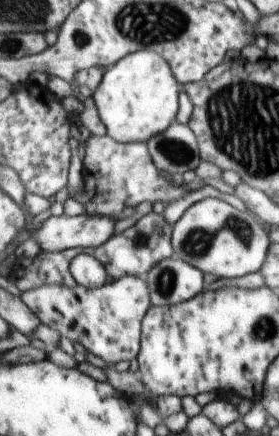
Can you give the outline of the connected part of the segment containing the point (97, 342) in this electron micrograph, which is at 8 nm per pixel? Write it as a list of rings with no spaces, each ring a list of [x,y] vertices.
[[[125,276],[110,281],[101,289],[96,290],[85,289],[79,284],[73,289],[65,285],[43,285],[43,287],[22,292],[21,297],[27,307],[30,307],[31,311],[39,316],[43,325],[59,331],[77,349],[88,350],[113,366],[119,361],[131,362],[133,359],[139,358],[144,319],[152,307],[151,291],[149,291],[149,283],[147,283],[146,277]]]

